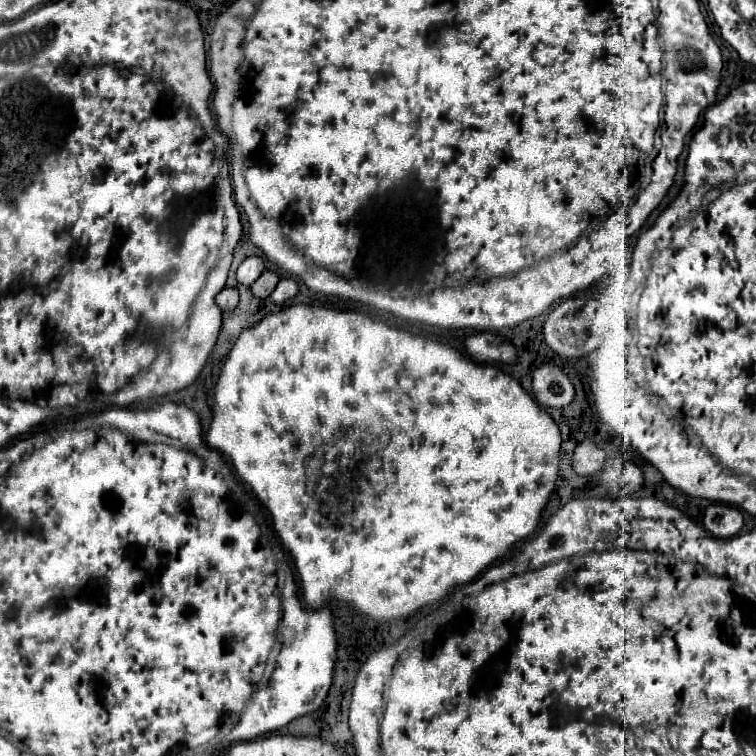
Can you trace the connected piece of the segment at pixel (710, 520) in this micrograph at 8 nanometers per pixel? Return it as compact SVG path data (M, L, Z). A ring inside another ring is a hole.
M710 503L704 511L702 521L704 527L718 539L734 537L744 525L742 511L738 507L724 505L724 503Z

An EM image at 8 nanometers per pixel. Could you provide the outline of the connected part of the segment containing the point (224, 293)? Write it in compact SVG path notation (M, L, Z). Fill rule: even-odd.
M222 289L218 295L216 295L216 303L222 311L232 311L236 305L238 305L238 291L236 289Z

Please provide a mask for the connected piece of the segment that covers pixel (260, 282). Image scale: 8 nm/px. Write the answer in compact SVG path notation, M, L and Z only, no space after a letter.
M264 271L262 277L258 277L250 289L252 289L252 293L254 293L256 297L266 299L266 297L274 291L274 287L276 287L278 281L280 281L280 277L278 277L274 271Z

